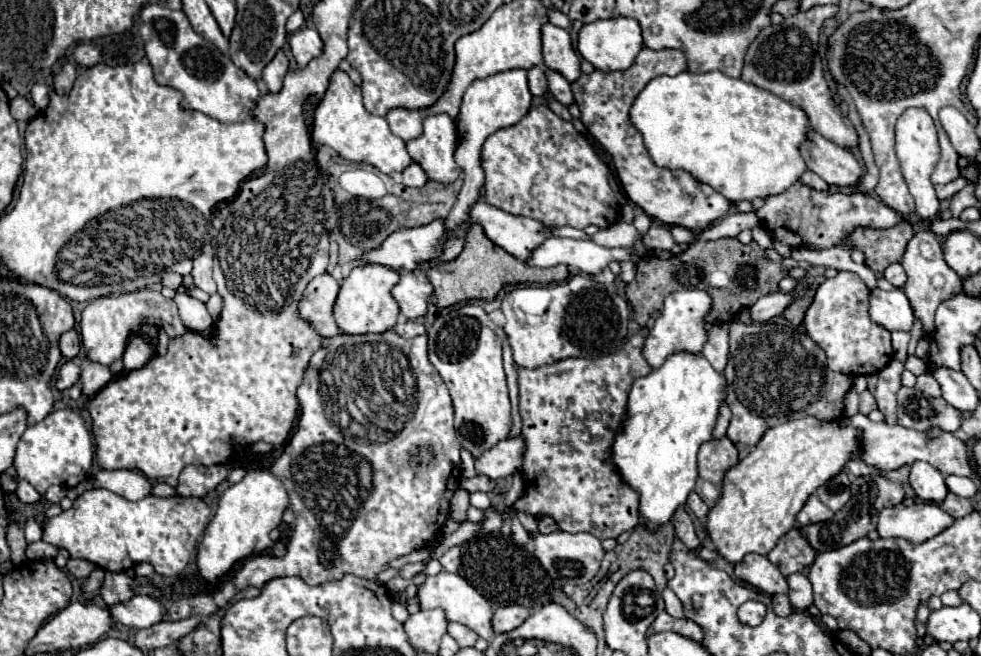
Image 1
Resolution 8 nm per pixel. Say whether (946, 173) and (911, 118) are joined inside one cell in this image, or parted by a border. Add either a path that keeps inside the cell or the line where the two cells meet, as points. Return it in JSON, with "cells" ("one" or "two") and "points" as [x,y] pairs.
{"cells":"two","points":[[935,184],[931,182],[930,177],[932,171],[934,171],[935,166],[937,165],[940,152],[940,146],[935,126],[936,121]]}

